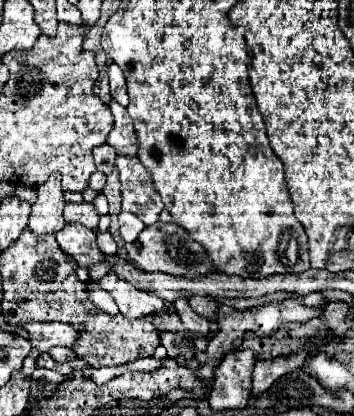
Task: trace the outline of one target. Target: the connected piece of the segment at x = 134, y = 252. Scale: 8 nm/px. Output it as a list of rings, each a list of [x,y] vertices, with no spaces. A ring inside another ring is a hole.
[[[154,223],[146,227],[136,241],[126,245],[126,251],[130,259],[142,269],[142,271],[162,271],[170,273],[174,277],[196,277],[196,275],[206,275],[214,271],[212,263],[208,261],[208,255],[200,243],[196,243],[180,225],[176,223]]]

